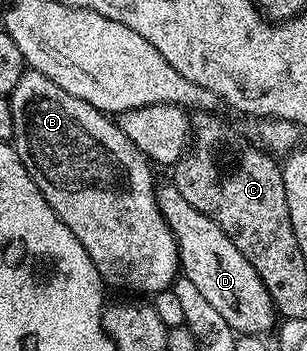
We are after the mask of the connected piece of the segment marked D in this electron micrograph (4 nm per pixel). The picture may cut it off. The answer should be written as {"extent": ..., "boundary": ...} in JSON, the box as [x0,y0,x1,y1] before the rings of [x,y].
{"extent":[157,182,278,333],"boundary":[[[165,182],[165,185],[162,183],[158,187],[157,201],[177,243],[177,258],[183,275],[223,314],[235,333],[268,333],[268,328],[272,329],[278,319],[277,310],[273,307],[271,294],[267,294],[267,286],[263,286],[255,266],[243,258],[235,242],[231,242],[231,238],[223,234],[220,226],[207,218],[207,214],[195,210],[195,206],[191,206],[191,202],[187,202],[187,198],[183,198],[183,194],[179,194],[171,182]]]}

